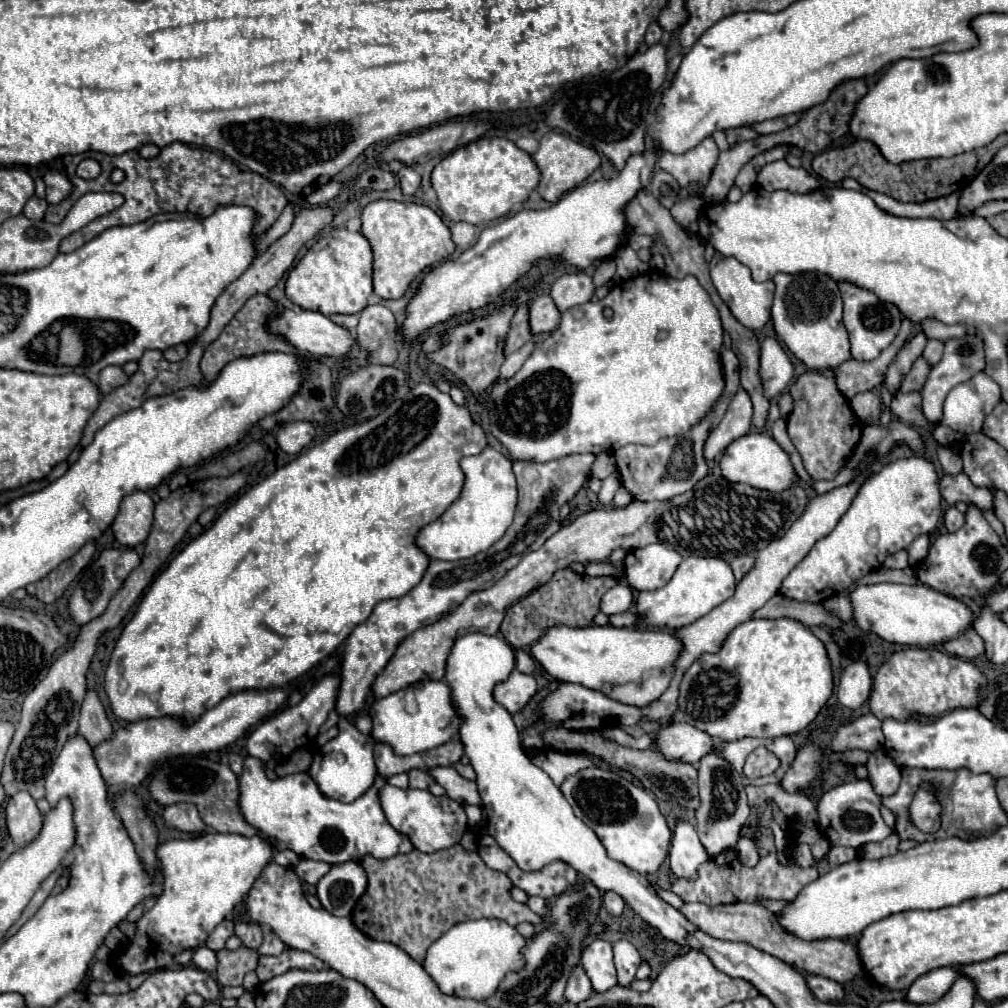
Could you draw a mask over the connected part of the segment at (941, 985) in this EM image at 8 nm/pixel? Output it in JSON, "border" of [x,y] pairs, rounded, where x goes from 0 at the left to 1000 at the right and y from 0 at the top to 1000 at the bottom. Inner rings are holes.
{"border":[[[947,959],[926,961],[906,973],[906,977],[900,981],[900,993],[928,995],[932,989],[936,989],[941,983],[941,979],[949,969],[951,965]]]}

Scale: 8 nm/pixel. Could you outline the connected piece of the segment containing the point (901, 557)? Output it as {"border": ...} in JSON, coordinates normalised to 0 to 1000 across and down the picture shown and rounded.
{"border":[[[890,547],[884,553],[880,553],[880,557],[876,559],[878,564],[898,564],[900,559],[900,547]]]}

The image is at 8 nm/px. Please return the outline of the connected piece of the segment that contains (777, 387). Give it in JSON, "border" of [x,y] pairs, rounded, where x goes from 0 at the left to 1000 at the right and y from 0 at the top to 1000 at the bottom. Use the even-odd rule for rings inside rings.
{"border":[[[769,334],[755,340],[755,374],[761,396],[769,396],[787,376],[787,360]]]}

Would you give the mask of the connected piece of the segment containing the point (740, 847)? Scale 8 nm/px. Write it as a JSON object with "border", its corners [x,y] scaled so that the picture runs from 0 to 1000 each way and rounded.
{"border":[[[735,830],[729,842],[739,858],[749,858],[753,854],[753,840],[747,830]]]}

